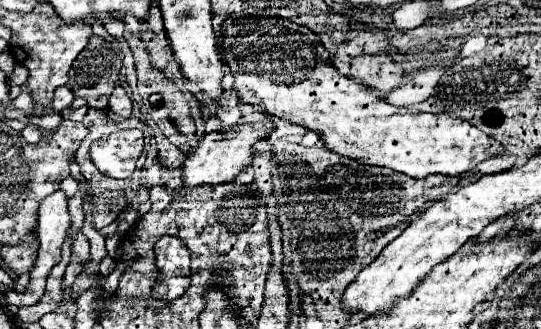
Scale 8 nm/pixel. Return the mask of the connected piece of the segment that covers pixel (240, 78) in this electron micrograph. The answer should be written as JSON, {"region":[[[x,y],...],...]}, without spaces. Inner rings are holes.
{"region":[[[227,19],[223,25],[221,49],[225,63],[229,65],[235,77],[235,91],[243,103],[263,105],[271,115],[285,121],[303,125],[307,129],[319,131],[325,147],[343,157],[355,159],[365,165],[389,167],[393,171],[405,173],[413,179],[423,179],[427,175],[449,175],[459,177],[489,157],[503,153],[503,145],[493,137],[487,137],[483,131],[473,127],[469,121],[453,115],[431,115],[431,113],[413,113],[403,107],[389,105],[381,97],[373,95],[367,85],[361,85],[349,77],[343,77],[331,63],[327,49],[321,45],[319,37],[289,19]]]}

